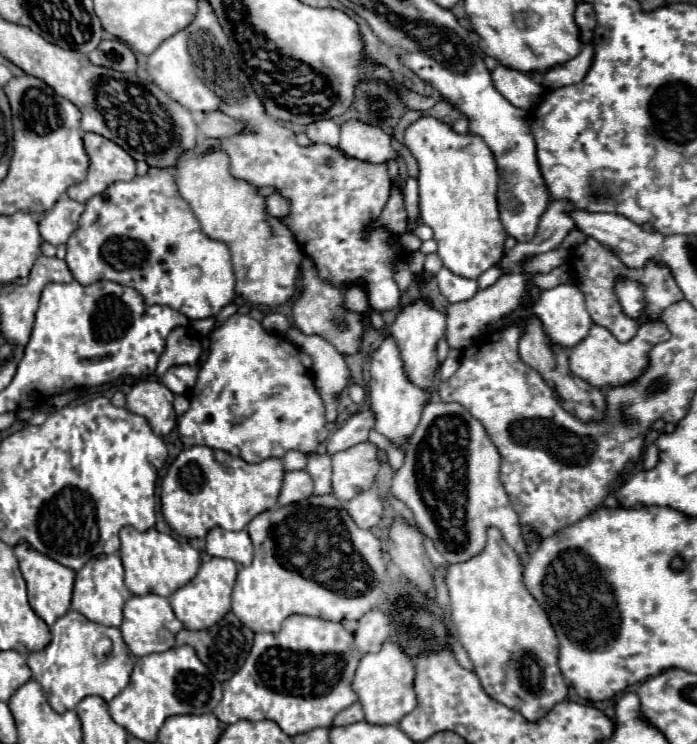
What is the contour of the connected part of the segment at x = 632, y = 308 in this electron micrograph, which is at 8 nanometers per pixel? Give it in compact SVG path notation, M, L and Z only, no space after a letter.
M618 281L616 285L616 295L620 299L620 305L622 305L622 311L628 315L628 317L634 317L634 319L640 319L640 309L644 307L644 287L636 281Z

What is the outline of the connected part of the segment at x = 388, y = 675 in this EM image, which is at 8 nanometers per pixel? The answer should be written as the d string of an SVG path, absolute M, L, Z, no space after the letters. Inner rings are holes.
M386 641L378 653L366 653L360 659L352 681L352 689L358 695L366 721L372 725L398 725L400 719L416 707L414 675L416 671L412 659L390 641Z

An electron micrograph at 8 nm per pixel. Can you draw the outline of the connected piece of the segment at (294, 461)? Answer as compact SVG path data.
M288 451L288 453L282 457L282 463L284 463L284 469L286 469L286 471L304 469L304 467L306 467L306 461L308 461L308 455L304 455L304 453L300 453L300 451Z

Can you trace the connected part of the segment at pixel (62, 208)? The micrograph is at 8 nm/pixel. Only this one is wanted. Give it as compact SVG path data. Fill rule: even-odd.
M60 197L54 209L40 221L40 235L52 245L62 245L78 229L78 219L84 211L84 205L68 197Z

